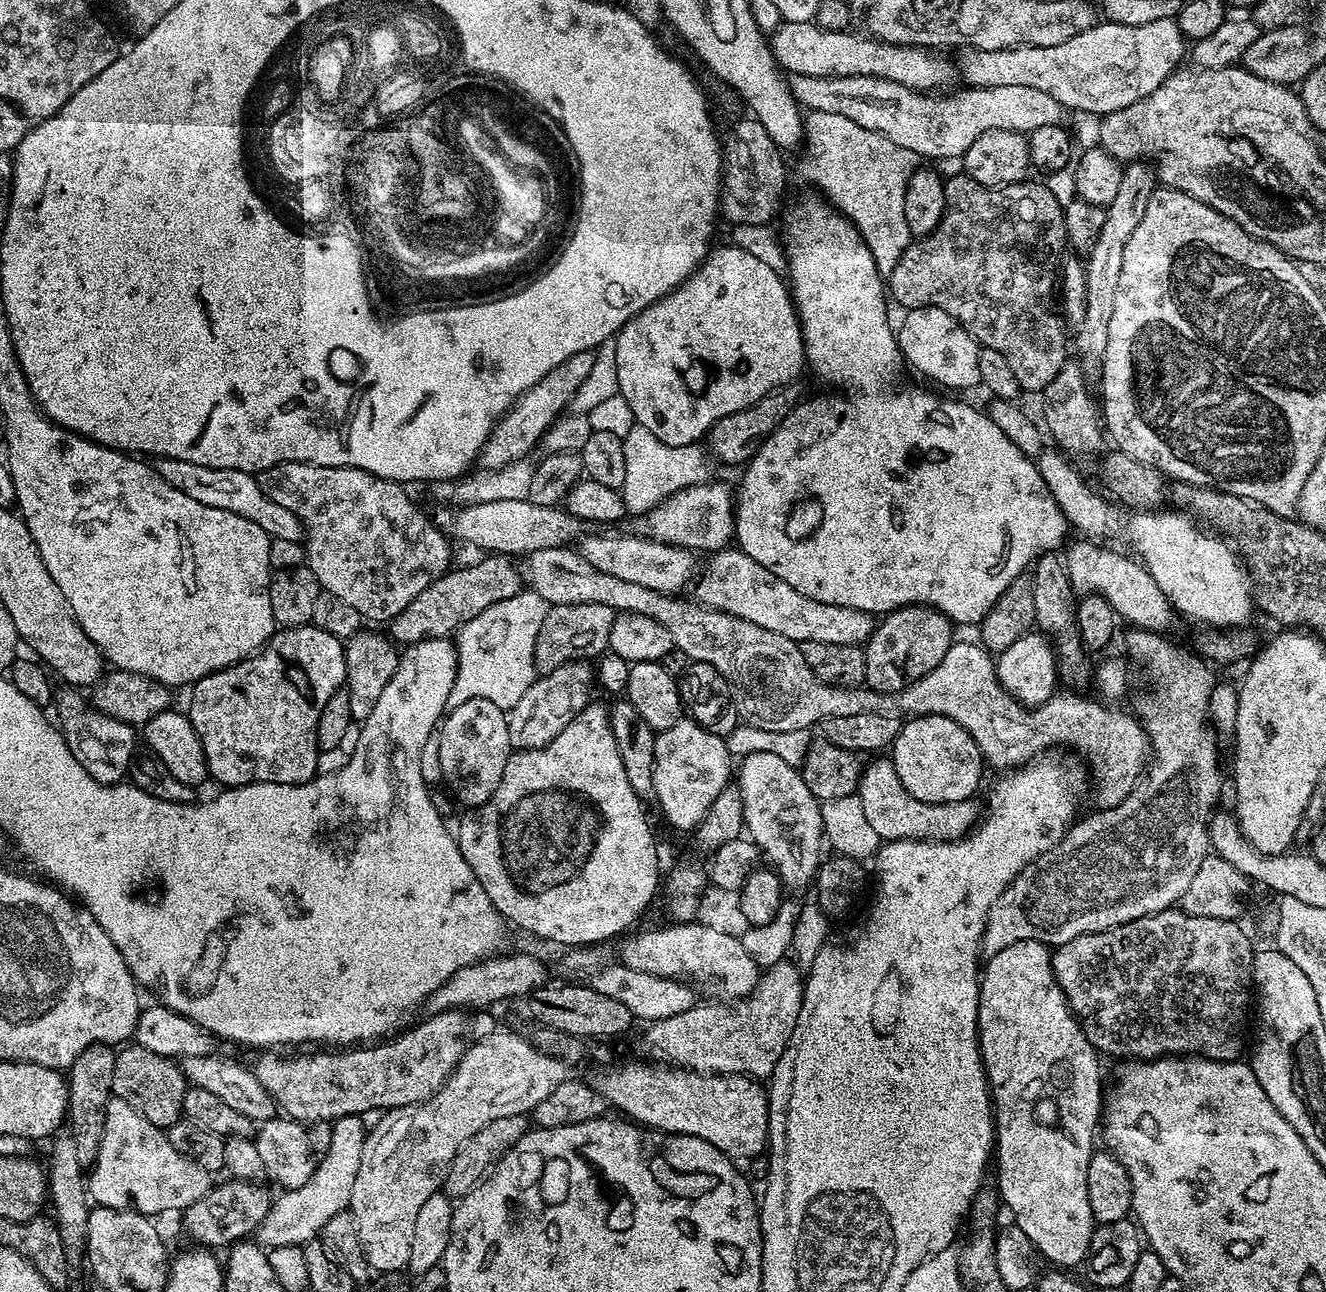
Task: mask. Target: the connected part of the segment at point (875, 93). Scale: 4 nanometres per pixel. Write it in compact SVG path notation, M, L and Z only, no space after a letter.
M810 74L789 75L787 77L790 90L797 104L808 112L822 114L846 114L850 122L858 122L858 126L866 126L866 130L874 130L874 134L882 134L882 138L890 138L894 146L902 146L902 150L910 150L918 158L924 156L928 160L952 160L963 157L970 146L974 146L977 138L982 138L986 130L1014 130L1031 134L1041 126L1064 124L1066 109L1050 94L1042 90L1033 90L1030 86L990 86L989 88L961 87L961 92L953 96L948 94L929 94L915 92L912 88L902 86L898 82L890 82L877 76L811 76Z

